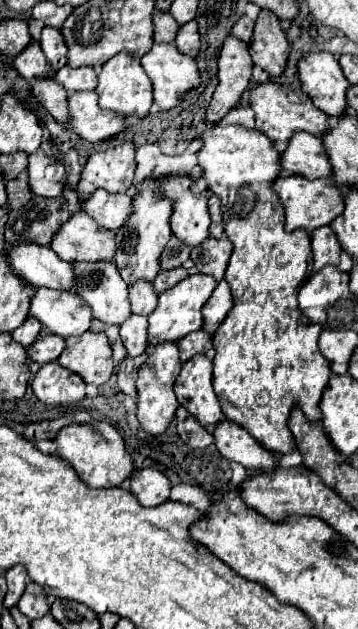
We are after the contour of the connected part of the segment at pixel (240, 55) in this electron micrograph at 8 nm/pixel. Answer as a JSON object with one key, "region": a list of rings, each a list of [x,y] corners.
{"region":[[[233,35],[225,37],[217,59],[217,67],[219,67],[217,71],[219,83],[207,107],[209,123],[221,121],[227,115],[227,111],[239,103],[243,91],[249,87],[253,69],[253,61],[249,57],[249,45]]]}

